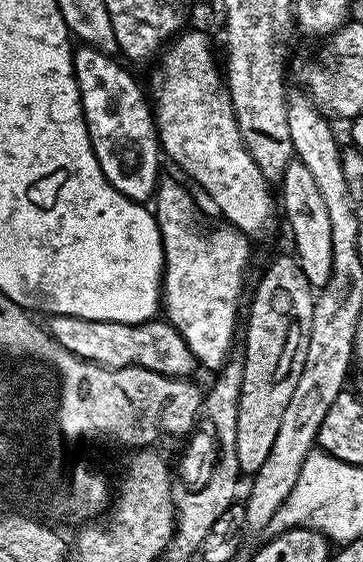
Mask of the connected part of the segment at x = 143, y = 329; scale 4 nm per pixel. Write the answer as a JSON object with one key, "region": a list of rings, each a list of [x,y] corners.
{"region":[[[54,315],[47,321],[48,334],[56,338],[62,349],[70,349],[70,353],[103,367],[145,367],[173,377],[191,376],[198,367],[185,339],[167,321],[107,323],[69,315]]]}

